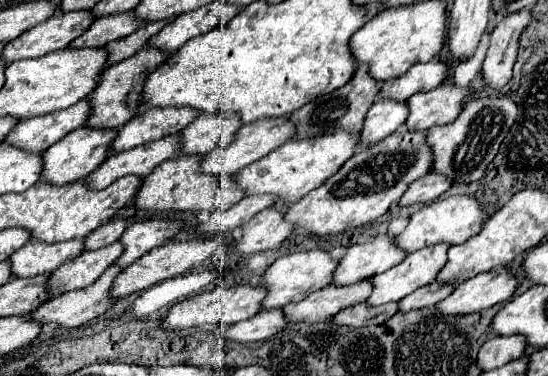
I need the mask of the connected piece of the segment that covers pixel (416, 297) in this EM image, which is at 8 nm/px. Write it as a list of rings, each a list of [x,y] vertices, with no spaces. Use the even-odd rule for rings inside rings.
[[[433,282],[429,286],[423,286],[415,292],[411,292],[409,296],[405,296],[403,300],[399,300],[399,312],[409,312],[409,310],[419,310],[423,306],[433,306],[439,300],[447,298],[453,292],[453,284],[439,284]]]

